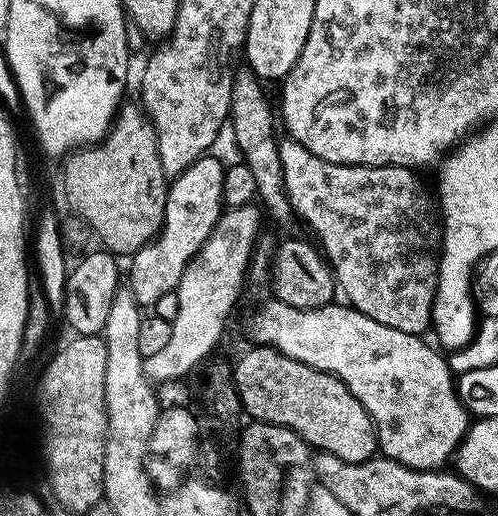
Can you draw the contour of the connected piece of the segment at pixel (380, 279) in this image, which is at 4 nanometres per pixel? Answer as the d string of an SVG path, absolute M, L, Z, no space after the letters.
M290 139L279 141L279 154L294 216L315 232L314 240L331 266L338 292L347 296L346 304L361 311L361 315L369 315L369 319L377 319L377 323L385 323L385 327L405 331L405 335L426 334L431 329L431 308L439 278L443 223L436 198L423 186L422 176L400 165L329 163Z

